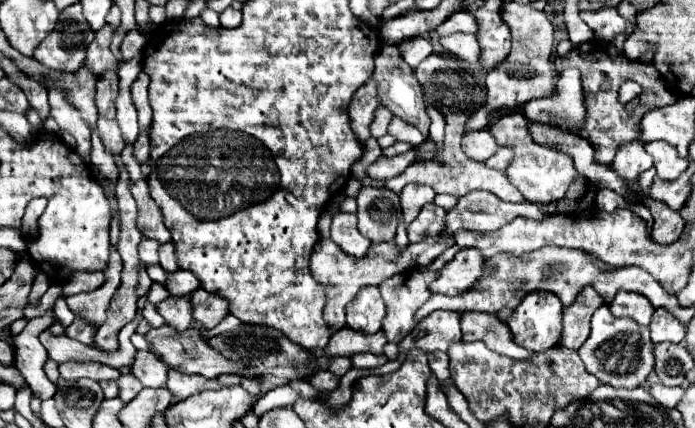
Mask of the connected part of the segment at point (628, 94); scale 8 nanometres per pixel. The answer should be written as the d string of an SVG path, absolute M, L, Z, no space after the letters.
M625 82L623 86L621 86L621 90L619 90L619 100L621 100L621 104L627 104L633 96L639 96L641 94L641 86L639 84L635 84L635 82Z

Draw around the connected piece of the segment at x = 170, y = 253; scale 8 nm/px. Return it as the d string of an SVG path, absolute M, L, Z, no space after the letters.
M173 242L161 244L159 264L161 264L161 268L165 268L167 272L177 272L177 270L179 270L179 264L177 264L177 252L175 252L175 244L173 244Z

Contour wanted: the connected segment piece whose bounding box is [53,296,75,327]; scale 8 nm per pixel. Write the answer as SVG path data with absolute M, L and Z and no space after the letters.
M61 296L56 300L53 312L57 318L57 322L61 323L65 327L68 327L75 318L74 315L68 313L68 306L65 302L64 296Z

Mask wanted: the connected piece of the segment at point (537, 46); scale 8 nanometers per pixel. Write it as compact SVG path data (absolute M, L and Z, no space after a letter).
M505 2L501 6L501 16L511 30L513 48L511 54L497 64L487 74L487 108L503 110L517 108L535 98L547 98L557 92L557 74L551 64L553 56L553 24L547 20L545 12L535 10L531 4Z

